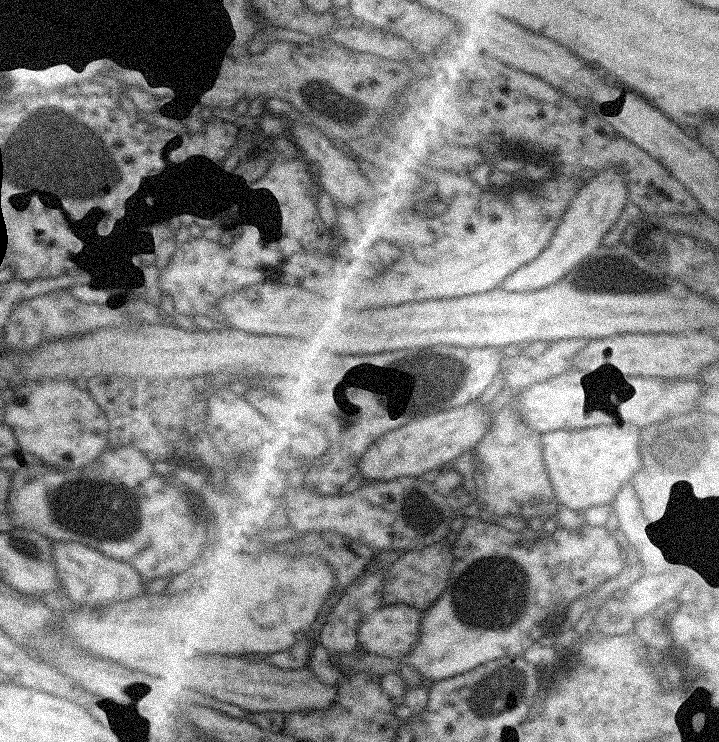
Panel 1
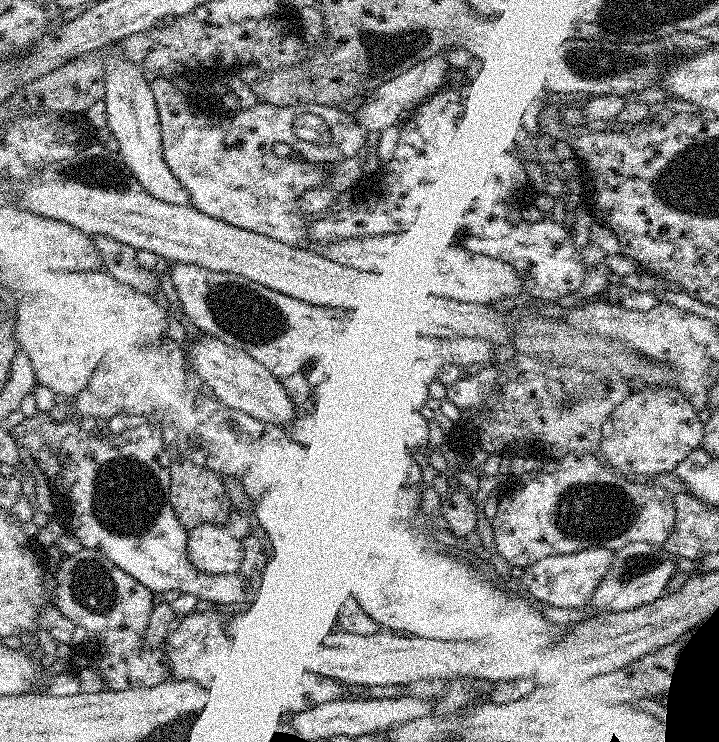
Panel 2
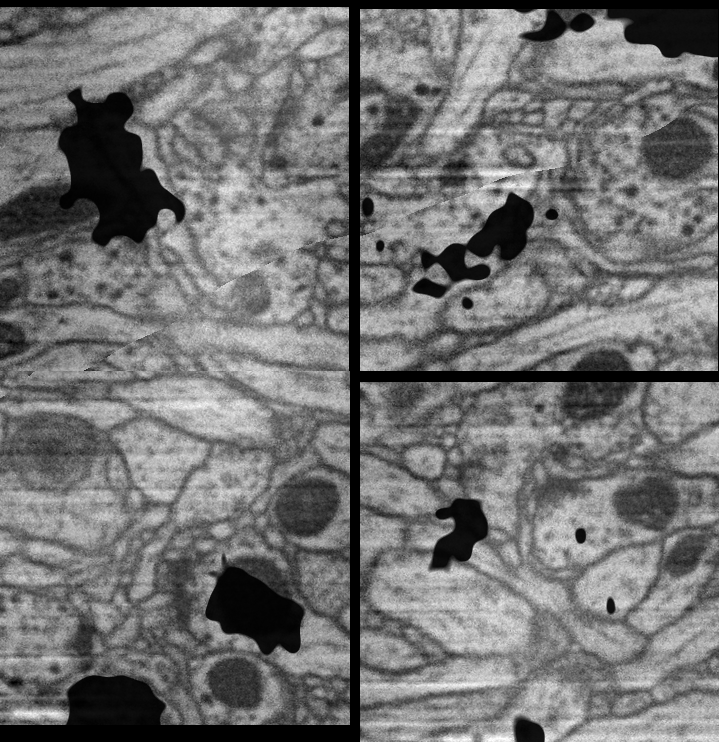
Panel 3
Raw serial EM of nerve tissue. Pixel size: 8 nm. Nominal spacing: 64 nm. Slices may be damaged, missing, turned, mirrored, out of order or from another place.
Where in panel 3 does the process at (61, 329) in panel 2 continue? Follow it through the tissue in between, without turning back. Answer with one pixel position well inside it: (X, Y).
(159, 458)

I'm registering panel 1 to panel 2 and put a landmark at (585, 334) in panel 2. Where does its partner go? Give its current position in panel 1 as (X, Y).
(139, 337)

